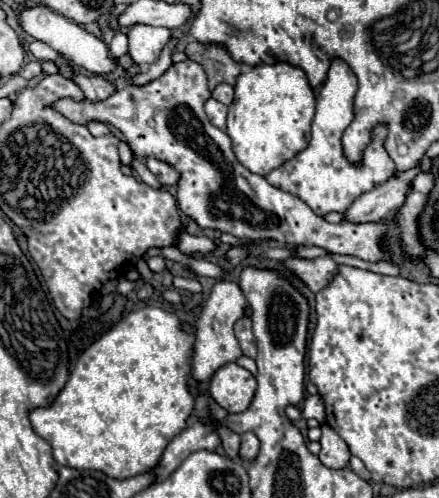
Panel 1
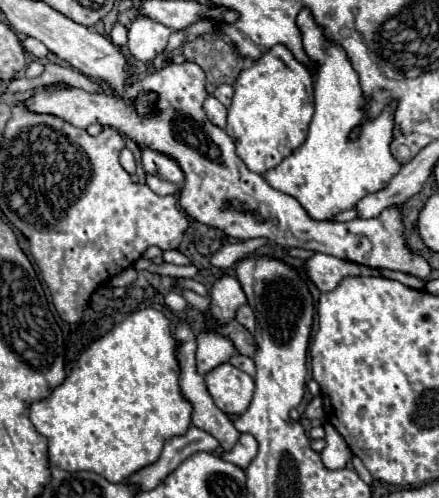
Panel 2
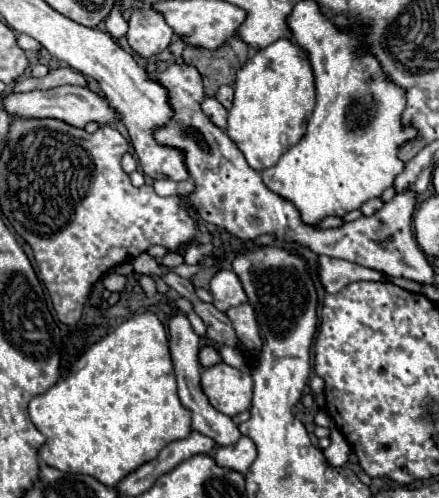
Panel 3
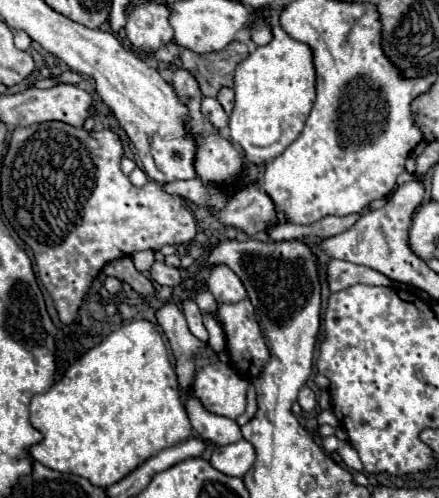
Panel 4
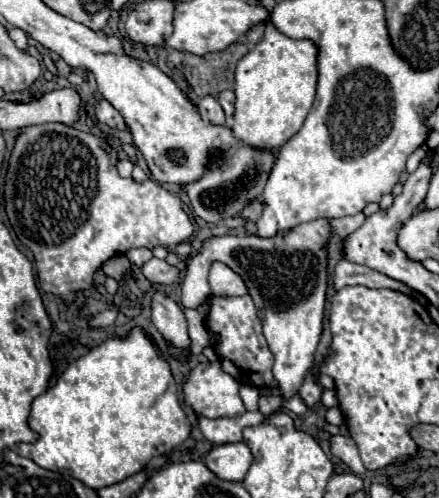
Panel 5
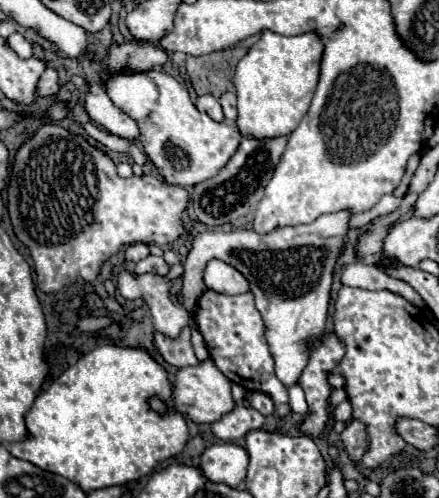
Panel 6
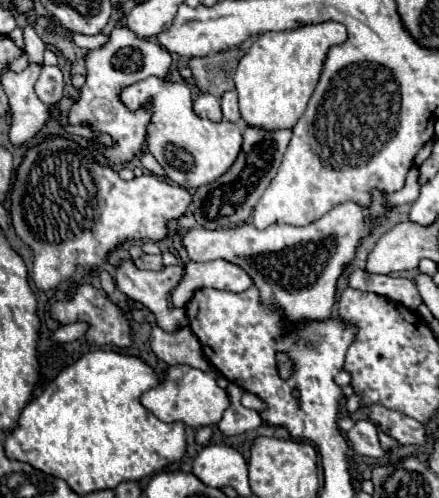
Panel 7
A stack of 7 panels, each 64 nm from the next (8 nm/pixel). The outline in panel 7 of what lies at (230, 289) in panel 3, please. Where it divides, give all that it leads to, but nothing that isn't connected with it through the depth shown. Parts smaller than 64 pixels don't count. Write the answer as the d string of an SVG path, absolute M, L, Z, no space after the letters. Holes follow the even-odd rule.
M174 230L174 246L178 256L184 262L184 278L178 284L178 288L172 292L174 306L185 307L196 288L218 288L218 290L230 290L230 292L244 292L252 286L252 278L236 264L226 260L210 260L204 264L198 264L189 259L185 248L181 245L181 230Z

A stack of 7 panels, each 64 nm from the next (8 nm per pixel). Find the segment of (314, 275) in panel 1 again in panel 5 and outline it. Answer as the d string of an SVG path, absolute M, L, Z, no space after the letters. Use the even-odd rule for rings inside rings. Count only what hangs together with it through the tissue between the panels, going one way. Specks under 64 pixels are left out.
M340 260L336 270L334 270L336 290L340 290L344 286L356 286L356 284L366 286L366 288L390 288L390 290L398 290L398 292L404 292L404 294L416 298L416 292L412 288L408 288L406 284L402 284L398 280L392 280L392 278L384 276L382 272L376 272L368 266L354 264L354 262L348 262L348 260Z

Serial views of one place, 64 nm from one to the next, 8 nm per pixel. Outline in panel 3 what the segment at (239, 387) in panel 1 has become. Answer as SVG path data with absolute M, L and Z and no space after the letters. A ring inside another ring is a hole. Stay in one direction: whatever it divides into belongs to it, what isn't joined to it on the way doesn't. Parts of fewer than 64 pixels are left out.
M224 362L204 368L200 384L210 404L226 416L236 416L244 412L252 402L250 374L238 368L232 368Z

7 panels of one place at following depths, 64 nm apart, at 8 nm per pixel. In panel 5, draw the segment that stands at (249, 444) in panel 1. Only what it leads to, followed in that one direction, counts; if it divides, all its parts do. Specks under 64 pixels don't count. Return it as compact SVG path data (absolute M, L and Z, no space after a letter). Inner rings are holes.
M244 442L218 444L204 456L204 464L220 480L242 482L252 464L252 452Z

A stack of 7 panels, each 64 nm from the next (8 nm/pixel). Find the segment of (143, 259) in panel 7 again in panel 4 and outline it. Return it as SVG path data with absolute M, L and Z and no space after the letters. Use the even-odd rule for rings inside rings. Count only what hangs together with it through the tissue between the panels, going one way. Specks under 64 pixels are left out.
M154 262L148 270L148 278L156 284L162 284L162 286L180 286L182 284L180 270L166 266L164 262Z

